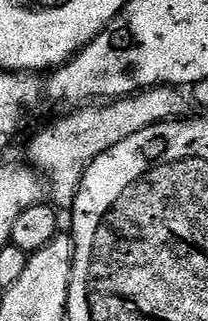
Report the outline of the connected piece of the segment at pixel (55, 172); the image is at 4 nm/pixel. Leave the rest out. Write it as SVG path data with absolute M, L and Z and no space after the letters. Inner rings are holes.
M156 85L152 89L143 89L140 93L131 93L129 97L110 99L105 103L83 104L81 107L67 112L70 113L67 117L58 117L51 125L44 126L31 139L26 153L30 156L28 158L29 164L41 174L48 186L48 197L51 197L49 200L52 202L53 208L58 211L63 211L62 209L73 210L74 197L78 193L87 165L91 165L100 155L104 155L104 151L116 147L116 143L128 139L133 133L138 133L141 129L147 129L165 121L180 121L189 118L192 113L192 101L187 94L185 97L182 93L185 92L181 88L172 85Z

